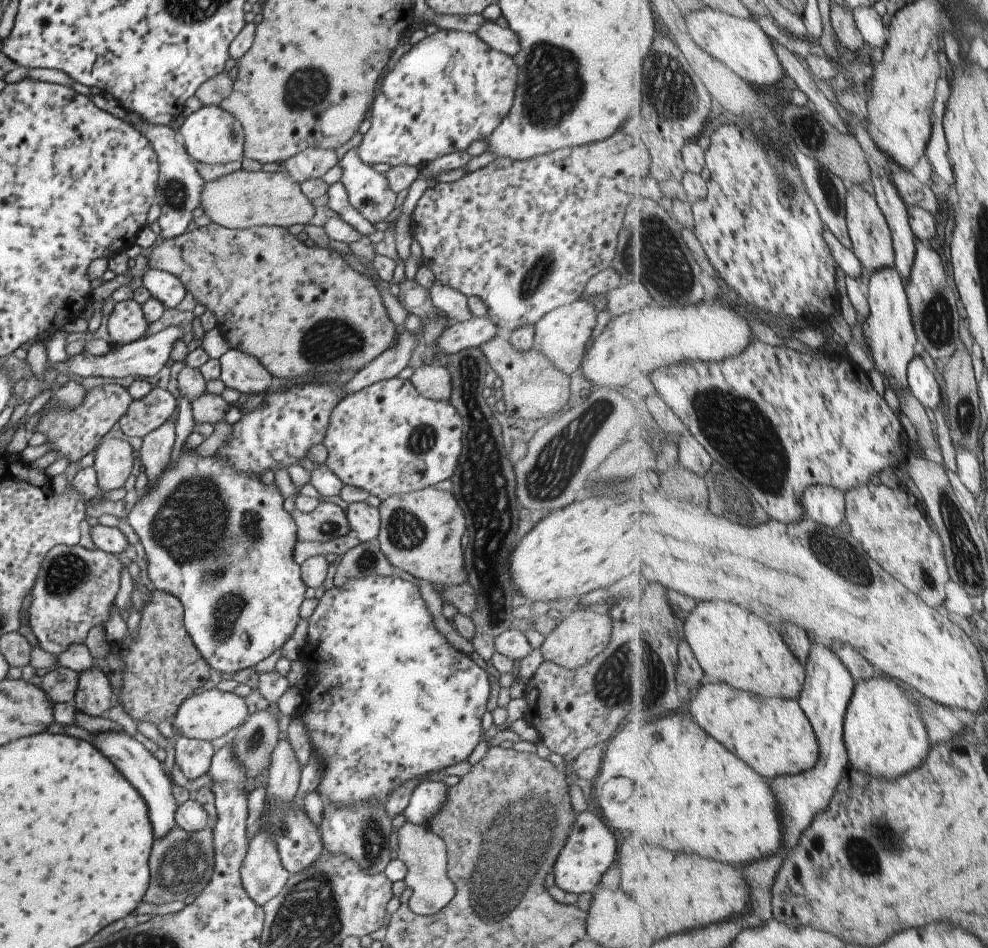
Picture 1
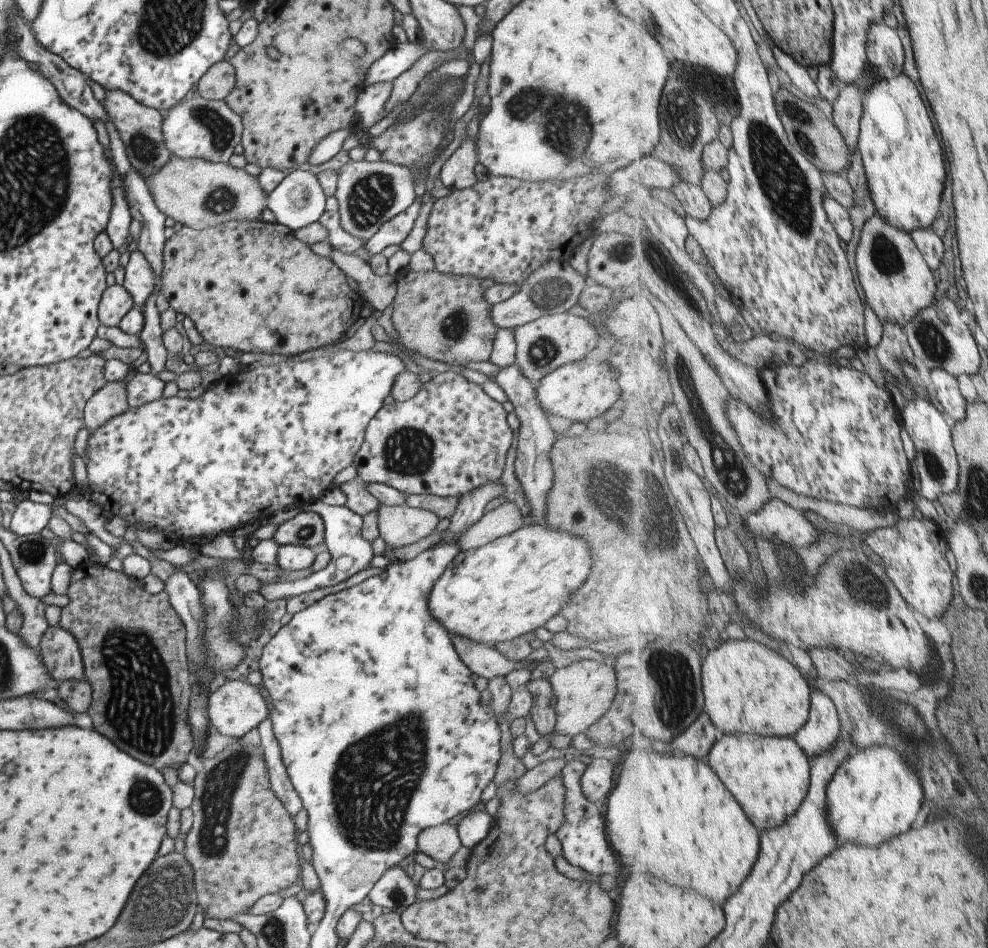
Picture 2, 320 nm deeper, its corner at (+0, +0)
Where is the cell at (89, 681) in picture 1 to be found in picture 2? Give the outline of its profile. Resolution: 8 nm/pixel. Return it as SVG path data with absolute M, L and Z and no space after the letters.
M58 625L47 627L38 644L38 656L51 679L83 679L82 658L73 635Z

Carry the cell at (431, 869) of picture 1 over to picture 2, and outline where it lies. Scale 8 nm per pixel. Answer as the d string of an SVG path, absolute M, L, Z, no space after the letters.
M447 822L420 830L416 838L416 850L436 863L447 862L461 845L456 826Z

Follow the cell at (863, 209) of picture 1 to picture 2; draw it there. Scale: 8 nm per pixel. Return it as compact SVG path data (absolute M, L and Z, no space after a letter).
M877 211L861 230L856 256L862 292L881 323L894 323L905 330L922 310L933 306L937 282L932 268L911 234L886 221Z

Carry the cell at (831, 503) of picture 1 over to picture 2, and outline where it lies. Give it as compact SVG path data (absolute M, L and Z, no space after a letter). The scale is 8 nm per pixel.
M772 498L759 513L744 516L744 520L750 533L771 542L772 538L777 538L794 548L809 546L814 541L821 542L821 534L817 535L803 512L777 498Z

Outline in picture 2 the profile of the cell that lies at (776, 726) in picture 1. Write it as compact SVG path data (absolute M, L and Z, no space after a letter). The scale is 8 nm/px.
M724 735L711 749L708 762L725 786L745 804L761 834L786 824L802 807L812 783L812 762L793 737Z

